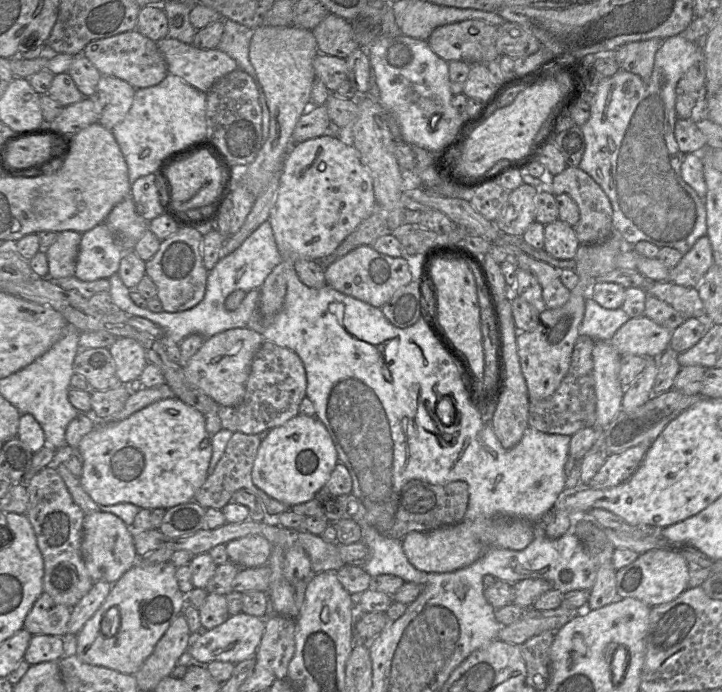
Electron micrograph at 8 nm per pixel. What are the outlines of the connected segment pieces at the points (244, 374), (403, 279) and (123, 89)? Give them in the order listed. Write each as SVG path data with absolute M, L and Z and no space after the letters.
M248 327L229 329L209 337L183 367L186 377L220 407L237 407L245 394L254 355L264 340L260 333Z
M369 245L358 246L330 264L324 270L324 276L326 285L378 308L388 302L398 289L412 281L405 258L382 254Z
M101 76L94 96L101 105L98 123L112 130L130 110L136 89L129 83L112 76Z

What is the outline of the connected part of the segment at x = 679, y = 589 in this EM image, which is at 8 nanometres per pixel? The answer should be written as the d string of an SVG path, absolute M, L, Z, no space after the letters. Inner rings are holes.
M653 549L642 554L628 566L616 571L618 598L635 598L650 607L666 604L680 596L689 582L689 565L678 552Z

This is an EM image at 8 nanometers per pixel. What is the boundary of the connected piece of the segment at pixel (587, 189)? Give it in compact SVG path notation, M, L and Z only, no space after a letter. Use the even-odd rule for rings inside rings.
M568 166L553 178L552 192L555 195L568 194L577 204L580 212L579 222L574 226L580 244L599 244L614 234L612 225L612 204L601 186L580 167Z

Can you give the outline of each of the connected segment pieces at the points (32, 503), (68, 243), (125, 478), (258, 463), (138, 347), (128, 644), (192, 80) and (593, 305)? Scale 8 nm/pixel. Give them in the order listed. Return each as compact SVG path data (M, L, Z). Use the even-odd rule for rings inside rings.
M53 467L43 468L24 483L29 495L29 508L25 515L34 529L44 561L43 591L54 602L74 607L94 583L81 554L85 513L74 502L62 477Z
M76 231L57 233L53 244L45 250L48 261L48 277L52 281L74 275L81 235Z
M175 396L154 402L145 408L133 413L122 421L96 421L95 428L81 439L76 448L76 453L79 455L82 461L82 473L79 477L80 484L82 485L85 492L99 506L110 506L118 503L132 503L140 508L153 510L156 508L169 509L183 503L194 501L196 492L200 489L208 476L208 467L212 456L211 438L212 436L210 436L206 430L205 415Z
M299 413L263 436L252 467L252 482L270 497L292 506L312 499L328 481L338 461L324 424L315 416Z
M120 337L108 348L116 365L116 374L124 385L138 385L148 364L143 346L132 338Z
M138 559L112 585L102 605L77 633L76 655L87 664L135 675L187 604L186 596L178 586L176 569L171 562L140 563ZM113 606L120 610L120 627L115 635L104 638L100 633L100 623Z
M166 37L156 42L164 57L168 73L180 77L197 90L207 93L216 81L238 69L236 61L218 48L200 49L177 39Z
M587 298L579 335L589 336L594 341L610 341L629 318L621 308L605 309L592 298Z

